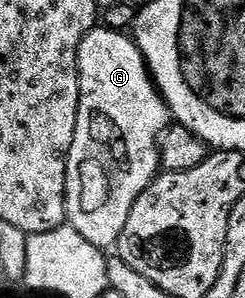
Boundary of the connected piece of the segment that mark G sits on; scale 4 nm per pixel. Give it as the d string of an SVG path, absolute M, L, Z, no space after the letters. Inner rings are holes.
M103 28L91 30L78 48L78 68L80 103L74 144L70 144L68 153L64 209L67 221L86 241L99 248L112 248L119 242L122 228L126 228L124 214L130 216L131 212L128 202L136 202L136 197L154 181L161 169L158 139L170 125L170 111L148 73L142 52L129 35L127 38L116 30ZM108 170L112 170L112 194L108 194Z

